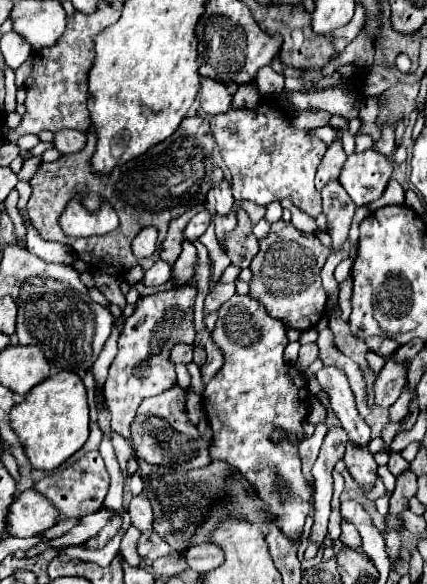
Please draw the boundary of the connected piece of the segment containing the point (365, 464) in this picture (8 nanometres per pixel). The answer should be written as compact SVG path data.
M347 441L347 449L343 455L343 461L351 473L351 477L359 483L363 489L371 489L377 479L377 463L373 459L373 453L369 449L357 449L351 441Z

